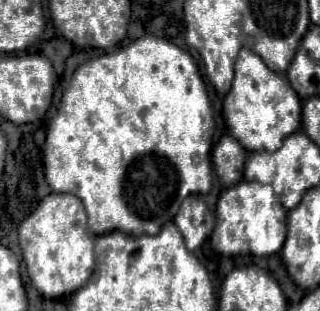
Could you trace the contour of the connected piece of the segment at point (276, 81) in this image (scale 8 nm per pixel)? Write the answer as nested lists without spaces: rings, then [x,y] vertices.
[[[243,47],[235,61],[235,79],[223,101],[223,115],[235,139],[247,151],[277,151],[283,139],[301,127],[301,99],[295,95],[287,79],[271,71],[259,55]]]

